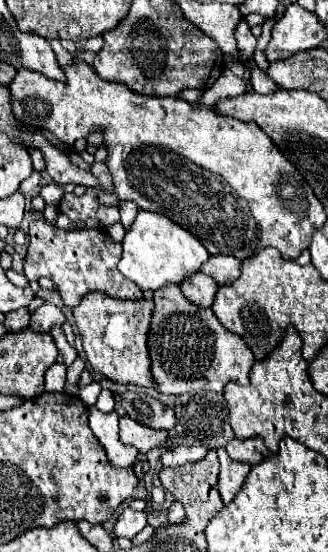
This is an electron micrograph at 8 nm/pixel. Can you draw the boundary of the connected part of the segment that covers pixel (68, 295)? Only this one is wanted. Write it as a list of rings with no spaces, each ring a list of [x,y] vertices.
[[[46,220],[30,222],[30,242],[28,242],[28,262],[24,262],[24,274],[28,280],[38,280],[40,276],[50,278],[64,304],[70,308],[82,300],[88,292],[104,292],[112,298],[122,300],[142,300],[142,290],[126,280],[116,264],[122,256],[120,242],[112,240],[108,232],[94,228],[76,228],[76,230],[60,230]]]

